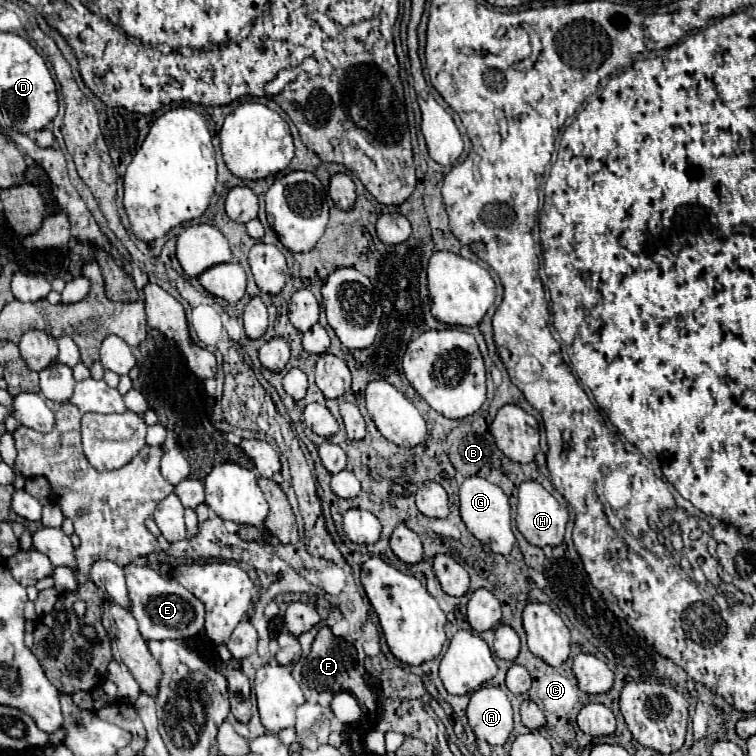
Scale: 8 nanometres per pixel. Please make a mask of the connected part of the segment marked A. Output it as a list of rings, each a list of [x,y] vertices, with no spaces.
[[[484,686],[470,696],[466,718],[476,738],[502,746],[512,732],[512,706],[500,688]]]

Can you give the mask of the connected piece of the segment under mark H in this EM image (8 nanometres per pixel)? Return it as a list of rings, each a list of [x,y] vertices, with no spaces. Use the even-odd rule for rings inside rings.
[[[528,480],[518,488],[516,526],[534,546],[558,546],[564,540],[568,510],[538,482]]]

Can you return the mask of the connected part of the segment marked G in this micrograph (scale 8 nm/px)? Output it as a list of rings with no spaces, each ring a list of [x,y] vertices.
[[[470,476],[465,478],[460,485],[460,516],[466,528],[482,542],[486,544],[492,552],[498,554],[510,554],[516,538],[512,532],[512,522],[510,522],[510,504],[506,494],[492,482],[480,478],[480,476]]]

